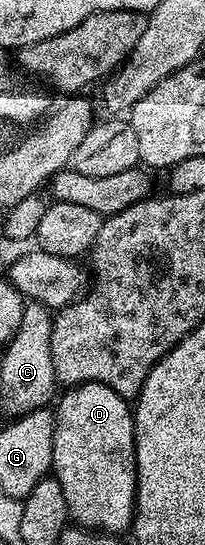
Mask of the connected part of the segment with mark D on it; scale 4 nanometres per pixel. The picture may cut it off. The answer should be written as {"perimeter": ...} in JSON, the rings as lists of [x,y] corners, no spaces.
{"perimeter":[[[82,382],[59,395],[54,406],[54,452],[51,473],[62,484],[69,519],[85,528],[100,528],[105,522],[112,526],[123,514],[131,515],[136,505],[136,424],[129,399],[118,396],[106,384]]]}

